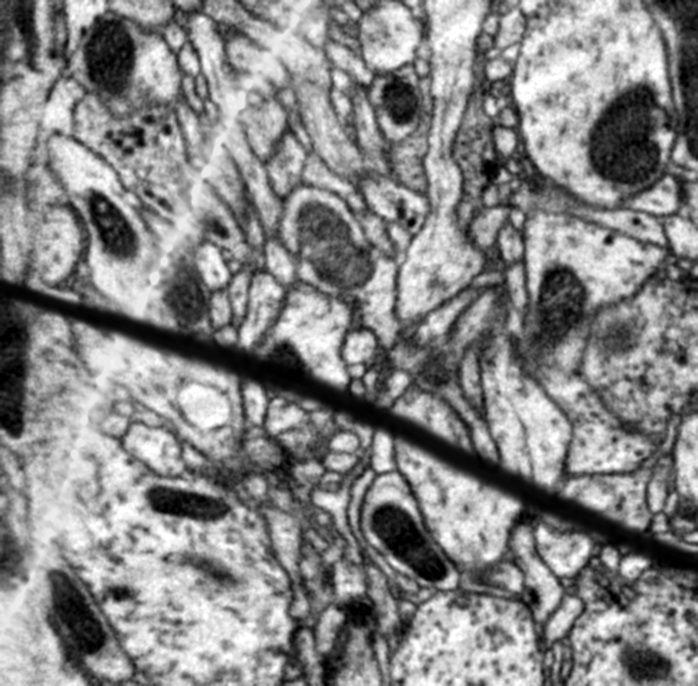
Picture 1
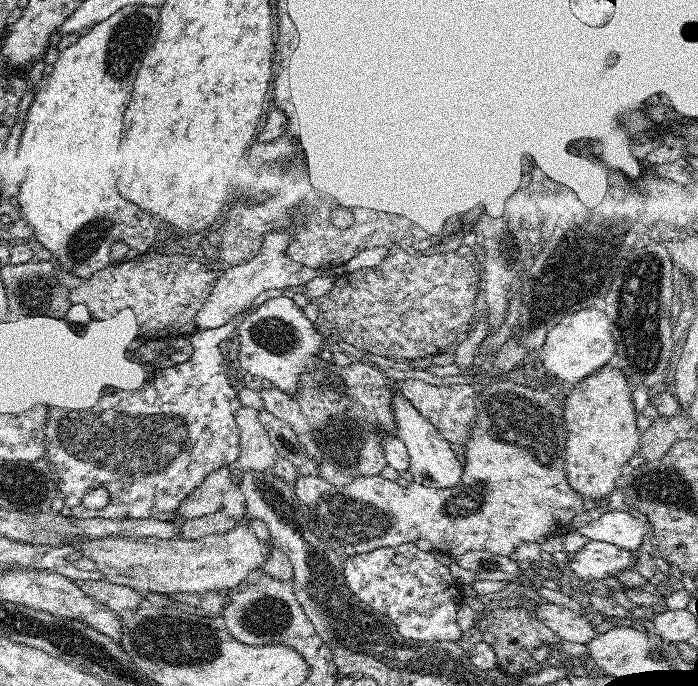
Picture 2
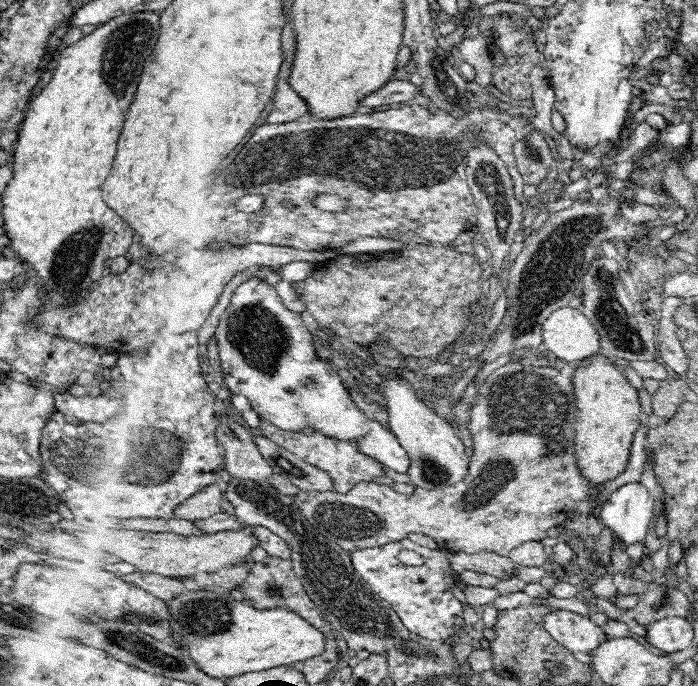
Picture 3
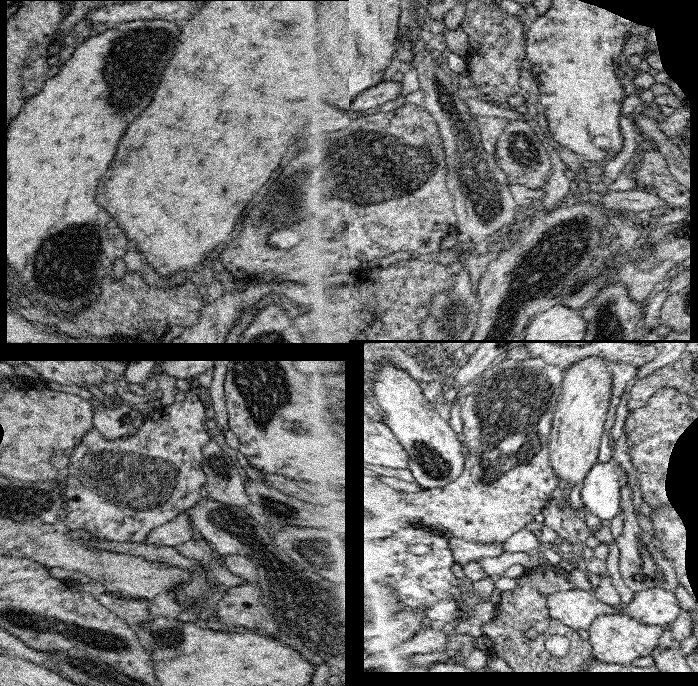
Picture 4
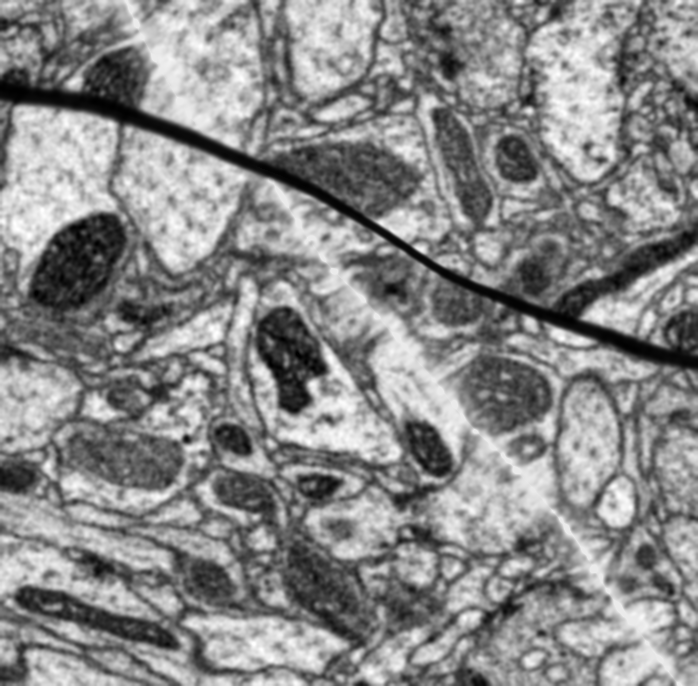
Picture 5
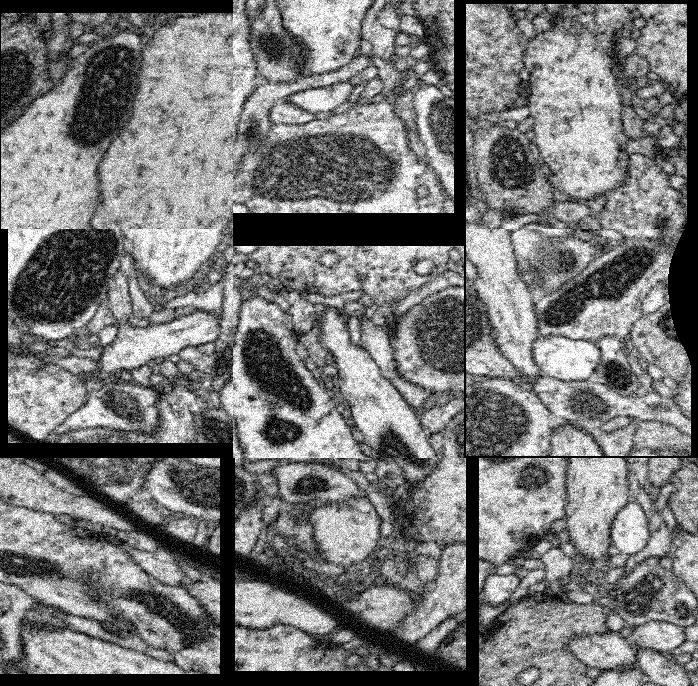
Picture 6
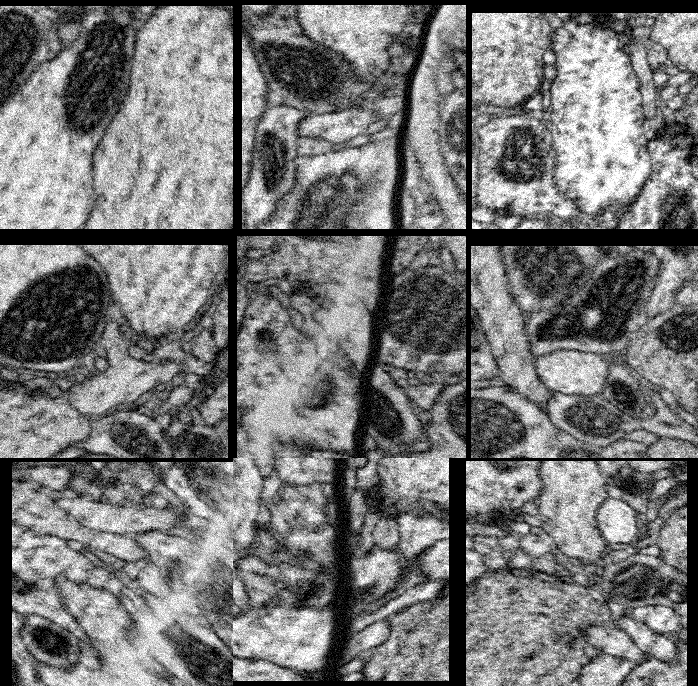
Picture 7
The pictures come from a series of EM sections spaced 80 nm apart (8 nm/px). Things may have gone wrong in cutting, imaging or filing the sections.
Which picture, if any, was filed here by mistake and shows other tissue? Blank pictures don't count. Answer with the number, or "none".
1

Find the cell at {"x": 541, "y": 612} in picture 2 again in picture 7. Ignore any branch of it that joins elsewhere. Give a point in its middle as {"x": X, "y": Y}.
{"x": 610, "y": 638}

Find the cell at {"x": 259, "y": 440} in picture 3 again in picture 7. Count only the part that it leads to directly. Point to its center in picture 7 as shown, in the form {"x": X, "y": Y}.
{"x": 298, "y": 465}

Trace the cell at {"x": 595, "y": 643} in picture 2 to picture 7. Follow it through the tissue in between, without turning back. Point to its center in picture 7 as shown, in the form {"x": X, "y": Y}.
{"x": 602, "y": 676}

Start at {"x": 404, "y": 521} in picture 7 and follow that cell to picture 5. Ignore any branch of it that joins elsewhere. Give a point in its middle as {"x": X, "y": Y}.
{"x": 386, "y": 664}

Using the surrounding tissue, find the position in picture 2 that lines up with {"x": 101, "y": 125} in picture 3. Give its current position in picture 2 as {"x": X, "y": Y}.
{"x": 100, "y": 123}

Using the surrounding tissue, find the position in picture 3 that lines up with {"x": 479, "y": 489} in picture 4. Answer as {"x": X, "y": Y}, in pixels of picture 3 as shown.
{"x": 477, "y": 495}

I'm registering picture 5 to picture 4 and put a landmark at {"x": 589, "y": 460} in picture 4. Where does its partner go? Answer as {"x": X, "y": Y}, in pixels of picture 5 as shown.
{"x": 606, "y": 472}

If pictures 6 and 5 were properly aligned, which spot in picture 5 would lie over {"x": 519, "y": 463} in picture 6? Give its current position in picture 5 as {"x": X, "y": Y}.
{"x": 508, "y": 434}

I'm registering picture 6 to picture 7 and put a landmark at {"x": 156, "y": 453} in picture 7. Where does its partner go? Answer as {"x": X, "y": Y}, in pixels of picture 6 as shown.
{"x": 161, "y": 432}

